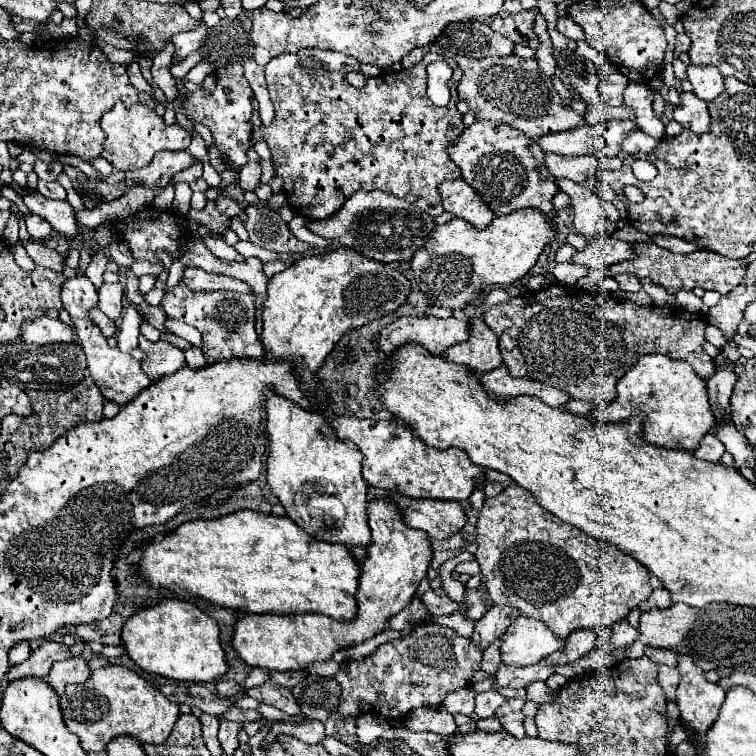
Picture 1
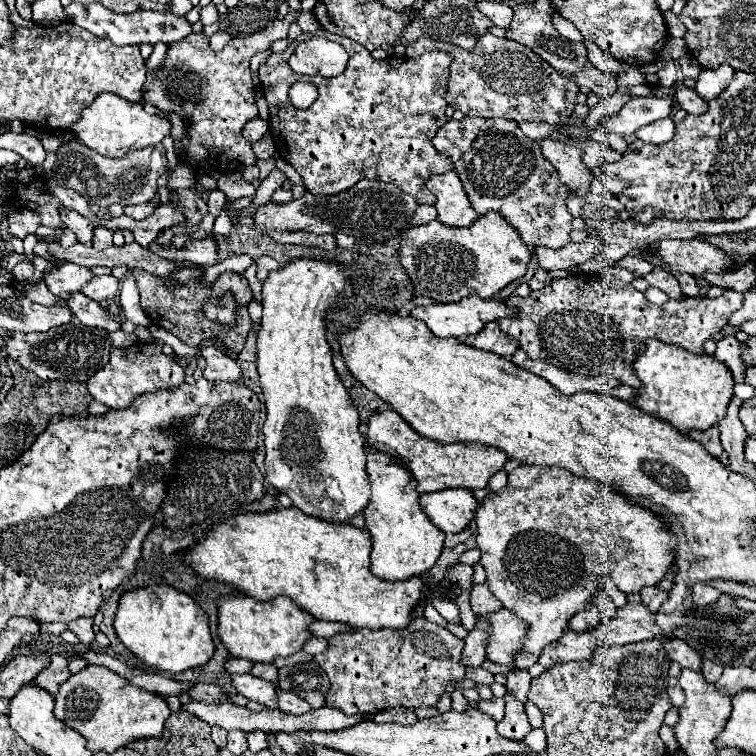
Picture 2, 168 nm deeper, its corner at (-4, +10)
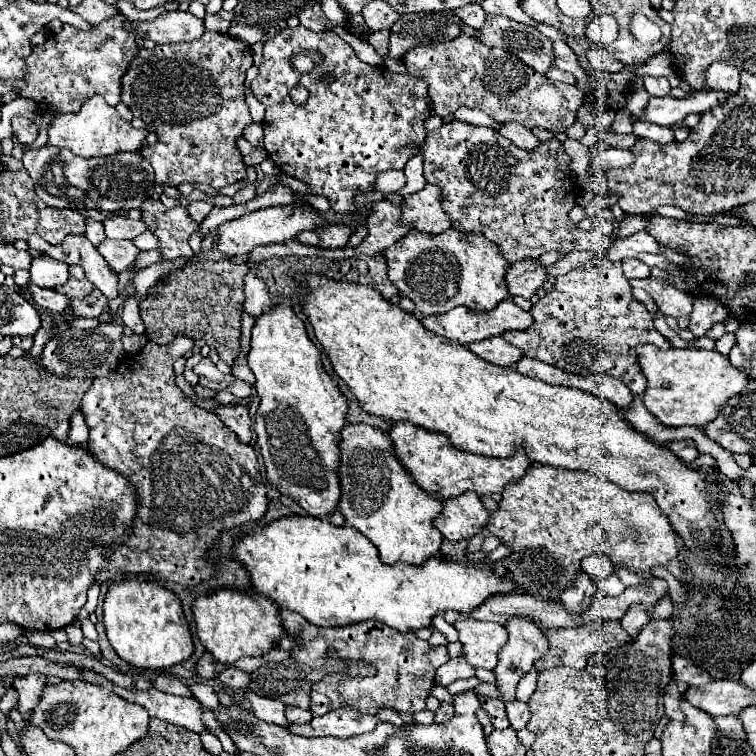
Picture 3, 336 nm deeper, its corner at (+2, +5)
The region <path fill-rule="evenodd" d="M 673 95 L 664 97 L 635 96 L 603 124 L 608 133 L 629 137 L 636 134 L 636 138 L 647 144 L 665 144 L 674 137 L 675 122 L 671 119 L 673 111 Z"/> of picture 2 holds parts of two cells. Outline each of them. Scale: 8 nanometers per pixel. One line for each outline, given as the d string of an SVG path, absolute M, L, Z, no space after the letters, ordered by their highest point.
M655 95L646 98L635 96L623 106L618 115L609 118L603 128L608 133L627 138L647 124L671 117L673 100L673 95L661 98Z
M671 117L656 120L635 132L636 138L647 144L665 144L674 137L675 122Z

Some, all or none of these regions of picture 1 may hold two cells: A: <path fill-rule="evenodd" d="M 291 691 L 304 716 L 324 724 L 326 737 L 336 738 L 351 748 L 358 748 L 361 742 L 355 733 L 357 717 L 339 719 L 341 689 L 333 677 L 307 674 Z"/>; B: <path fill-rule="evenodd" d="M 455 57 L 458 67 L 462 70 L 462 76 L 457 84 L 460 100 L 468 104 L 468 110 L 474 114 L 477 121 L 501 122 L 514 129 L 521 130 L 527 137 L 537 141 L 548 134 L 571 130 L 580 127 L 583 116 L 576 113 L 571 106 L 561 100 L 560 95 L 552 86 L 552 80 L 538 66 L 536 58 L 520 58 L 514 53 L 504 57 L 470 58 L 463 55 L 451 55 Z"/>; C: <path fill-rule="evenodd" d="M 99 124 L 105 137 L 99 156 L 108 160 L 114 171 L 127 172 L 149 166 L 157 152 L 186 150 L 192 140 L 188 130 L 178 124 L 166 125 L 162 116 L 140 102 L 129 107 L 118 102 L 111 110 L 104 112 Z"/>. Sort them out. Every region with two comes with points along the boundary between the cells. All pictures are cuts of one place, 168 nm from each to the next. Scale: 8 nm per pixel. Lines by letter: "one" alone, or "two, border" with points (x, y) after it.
A: one
B: one
C: one

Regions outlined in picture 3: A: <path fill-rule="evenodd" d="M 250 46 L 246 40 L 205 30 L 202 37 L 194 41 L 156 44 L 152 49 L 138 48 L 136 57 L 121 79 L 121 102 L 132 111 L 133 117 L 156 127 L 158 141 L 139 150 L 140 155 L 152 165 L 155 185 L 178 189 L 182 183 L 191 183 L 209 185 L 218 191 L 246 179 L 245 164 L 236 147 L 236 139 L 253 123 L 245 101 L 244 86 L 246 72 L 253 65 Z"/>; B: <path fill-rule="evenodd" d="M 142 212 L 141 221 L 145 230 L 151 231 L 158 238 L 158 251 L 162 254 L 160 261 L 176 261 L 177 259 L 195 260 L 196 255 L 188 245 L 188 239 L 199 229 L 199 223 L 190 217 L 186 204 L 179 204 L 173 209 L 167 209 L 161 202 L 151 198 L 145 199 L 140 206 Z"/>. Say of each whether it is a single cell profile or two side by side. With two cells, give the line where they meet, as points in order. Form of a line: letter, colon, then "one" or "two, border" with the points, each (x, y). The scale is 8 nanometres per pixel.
A: one
B: one

